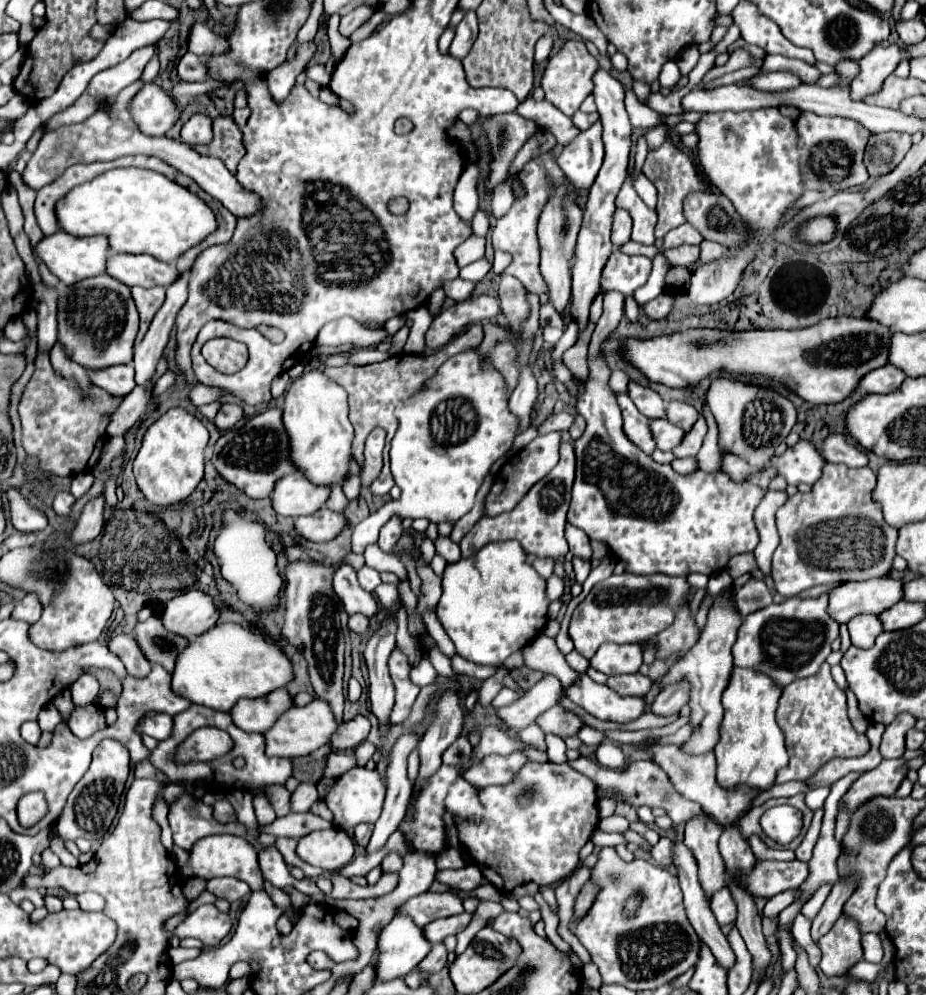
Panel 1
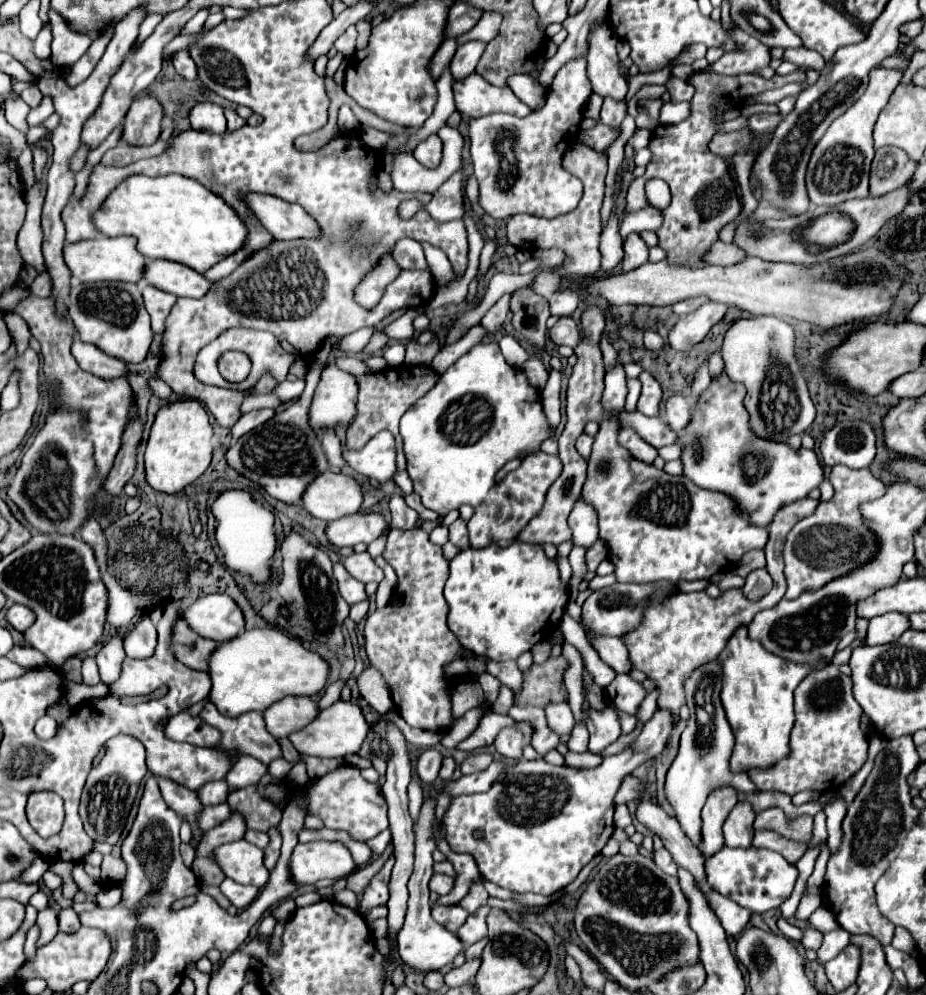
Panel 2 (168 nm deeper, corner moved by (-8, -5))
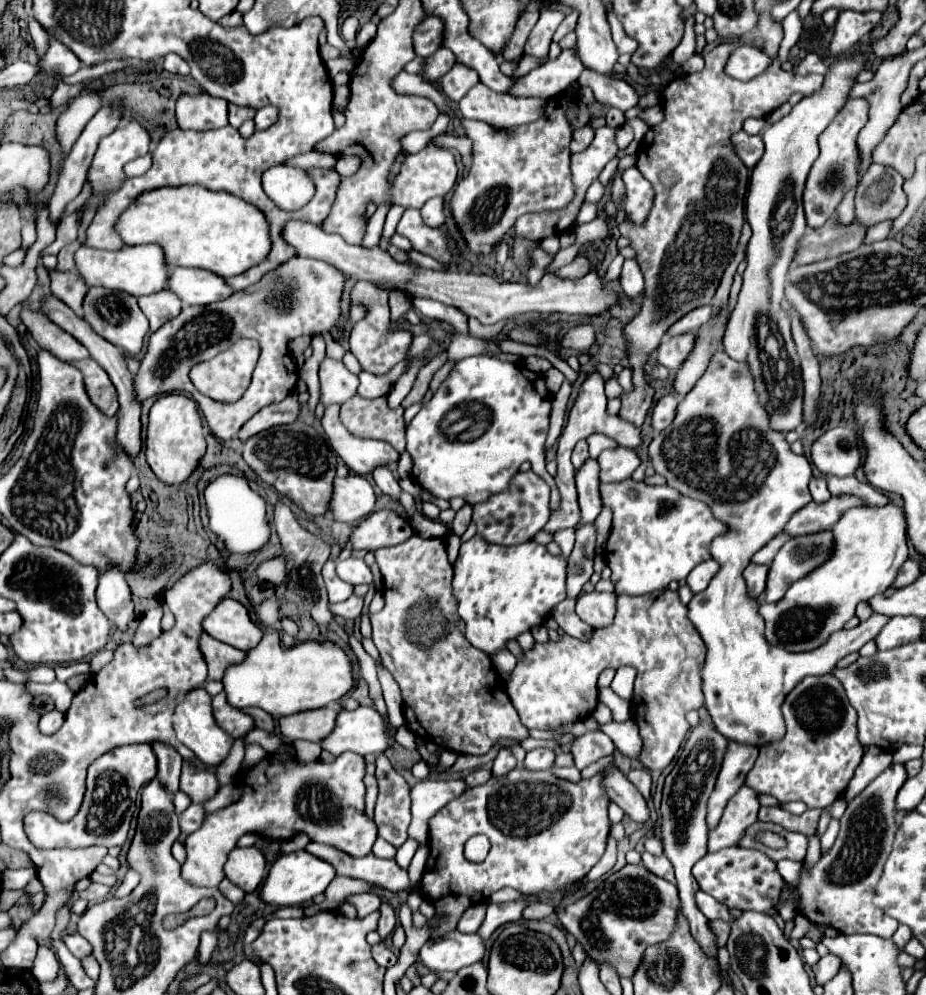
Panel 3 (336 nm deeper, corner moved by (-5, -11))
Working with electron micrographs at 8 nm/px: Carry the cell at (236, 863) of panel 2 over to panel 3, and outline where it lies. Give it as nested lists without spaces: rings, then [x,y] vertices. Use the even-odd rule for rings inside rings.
[[[233,848],[225,862],[225,876],[245,892],[255,892],[265,878],[265,858],[257,848]]]

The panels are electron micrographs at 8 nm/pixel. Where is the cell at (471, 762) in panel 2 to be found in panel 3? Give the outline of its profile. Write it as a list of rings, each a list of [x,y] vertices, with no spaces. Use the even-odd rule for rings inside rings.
[[[477,768],[477,770],[473,770],[473,772],[465,778],[465,782],[467,782],[467,786],[481,786],[481,784],[485,784],[489,778],[491,778],[491,772],[489,772],[487,768]]]

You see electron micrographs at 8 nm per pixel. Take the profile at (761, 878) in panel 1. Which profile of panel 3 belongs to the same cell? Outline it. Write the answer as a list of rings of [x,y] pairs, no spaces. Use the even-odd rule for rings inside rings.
[[[741,846],[723,848],[719,852],[707,852],[693,866],[693,876],[703,892],[711,894],[715,900],[723,902],[727,908],[737,908],[743,912],[773,910],[779,904],[781,892],[785,886],[785,880],[781,878],[777,864],[769,856],[765,856],[759,850],[747,850]]]

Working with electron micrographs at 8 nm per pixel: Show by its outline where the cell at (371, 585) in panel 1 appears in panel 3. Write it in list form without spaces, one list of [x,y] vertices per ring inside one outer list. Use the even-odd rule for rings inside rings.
[[[347,558],[343,562],[337,562],[337,576],[347,582],[347,584],[371,584],[373,582],[373,574],[367,568],[367,564],[363,560],[357,558]]]

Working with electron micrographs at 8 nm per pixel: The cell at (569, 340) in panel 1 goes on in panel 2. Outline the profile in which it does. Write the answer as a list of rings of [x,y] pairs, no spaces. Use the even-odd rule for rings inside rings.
[[[552,370],[550,378],[546,382],[546,388],[542,390],[544,412],[552,426],[558,426],[558,422],[560,422],[560,378],[562,378],[562,374]]]

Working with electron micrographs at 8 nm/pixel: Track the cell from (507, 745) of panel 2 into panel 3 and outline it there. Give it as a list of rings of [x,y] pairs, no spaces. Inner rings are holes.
[[[501,748],[495,762],[493,762],[491,772],[493,772],[493,776],[503,776],[503,774],[511,772],[515,768],[515,764],[517,764],[517,760],[513,758],[513,752],[509,748]]]

